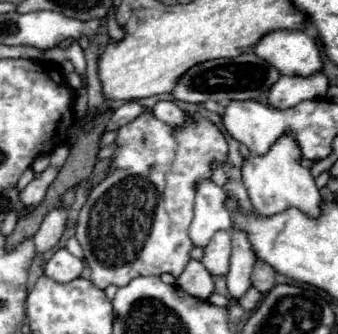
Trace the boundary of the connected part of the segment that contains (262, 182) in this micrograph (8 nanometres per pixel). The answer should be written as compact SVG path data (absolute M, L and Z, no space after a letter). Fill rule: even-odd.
M290 134L280 136L266 154L262 154L262 156L250 154L248 158L244 158L242 182L248 190L248 198L254 206L254 210L262 216L278 214L278 212L286 210L288 206L294 206L312 218L316 218L320 212L320 198L322 198L320 190L316 188L310 168L302 166L300 146L298 146L296 138Z

